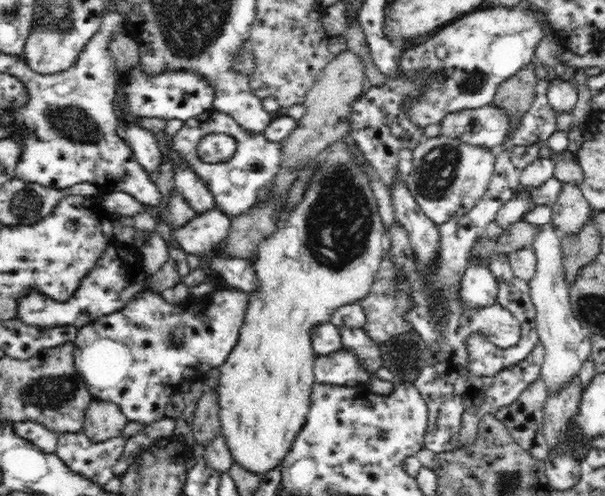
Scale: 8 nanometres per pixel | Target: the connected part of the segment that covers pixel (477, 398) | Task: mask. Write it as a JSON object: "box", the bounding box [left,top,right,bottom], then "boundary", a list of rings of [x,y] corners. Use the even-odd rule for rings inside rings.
{"box":[455,344,545,449],"boundary":[[[537,344],[525,360],[513,363],[511,366],[507,366],[507,368],[503,368],[503,370],[499,370],[499,372],[491,376],[471,377],[465,397],[463,398],[466,410],[462,414],[461,432],[459,433],[459,440],[455,449],[467,447],[468,444],[471,444],[471,442],[475,440],[478,422],[485,415],[494,415],[501,410],[501,407],[513,404],[513,402],[521,396],[521,393],[527,390],[527,387],[535,379],[540,377],[544,354],[545,347],[541,344]]]}

